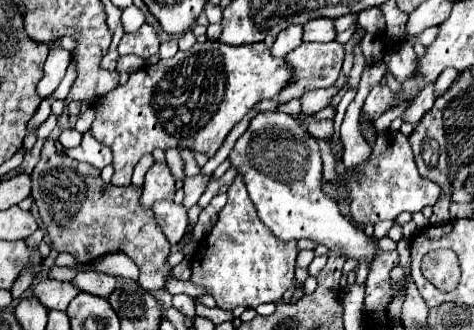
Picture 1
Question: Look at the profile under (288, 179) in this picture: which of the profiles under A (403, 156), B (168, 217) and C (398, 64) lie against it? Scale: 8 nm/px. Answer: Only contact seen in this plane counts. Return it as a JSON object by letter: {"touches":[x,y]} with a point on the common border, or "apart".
{"A":{"touches":[325,193]},"B":"apart","C":"apart"}

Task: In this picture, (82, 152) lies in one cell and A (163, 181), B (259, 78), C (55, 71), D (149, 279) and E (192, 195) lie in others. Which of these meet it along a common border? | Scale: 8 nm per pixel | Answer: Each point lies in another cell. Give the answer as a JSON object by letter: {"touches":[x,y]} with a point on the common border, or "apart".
{"A":"apart","B":{"touches":[103,144]},"C":"apart","D":{"touches":[83,161]},"E":"apart"}

